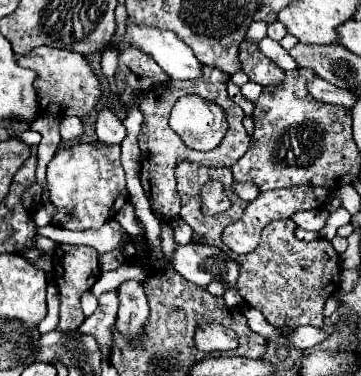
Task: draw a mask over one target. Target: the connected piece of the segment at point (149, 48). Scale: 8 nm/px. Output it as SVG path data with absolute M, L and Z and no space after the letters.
M126 17L126 31L120 39L112 39L108 43L104 43L104 49L138 49L146 55L150 55L168 75L170 79L194 79L202 73L202 63L194 57L192 49L188 49L188 45L184 41L180 41L172 31L166 31L166 29L156 29L156 27L150 27L150 25L140 25L136 21L132 21L130 17Z

